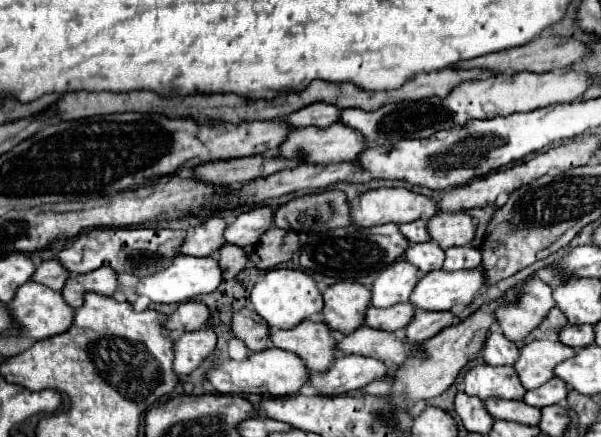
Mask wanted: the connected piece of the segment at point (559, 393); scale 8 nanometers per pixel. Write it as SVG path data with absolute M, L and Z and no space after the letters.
M549 380L547 384L543 384L541 388L535 388L535 390L529 390L525 396L523 396L523 402L527 402L529 406L535 406L535 408L545 408L545 406L551 406L551 404L559 404L561 400L565 400L569 396L569 388L563 380Z

